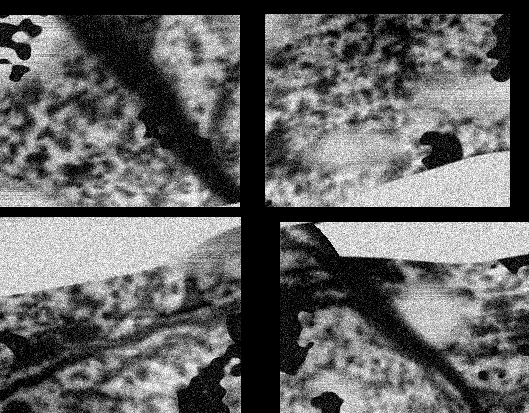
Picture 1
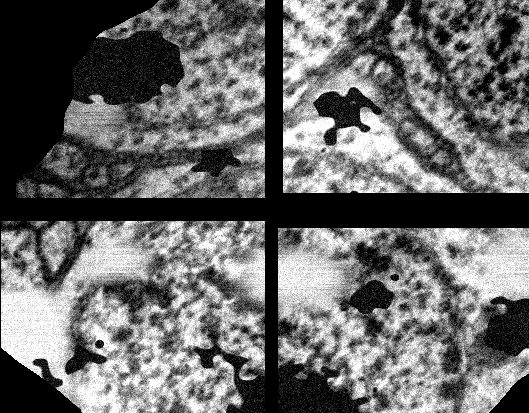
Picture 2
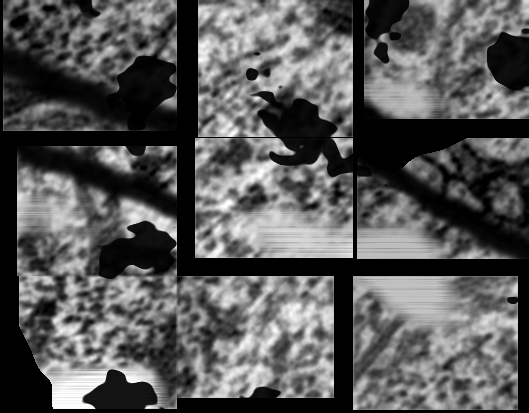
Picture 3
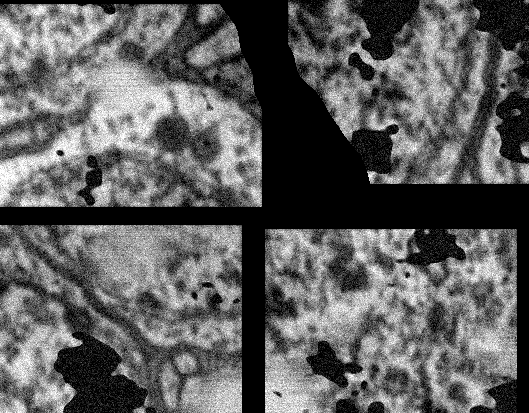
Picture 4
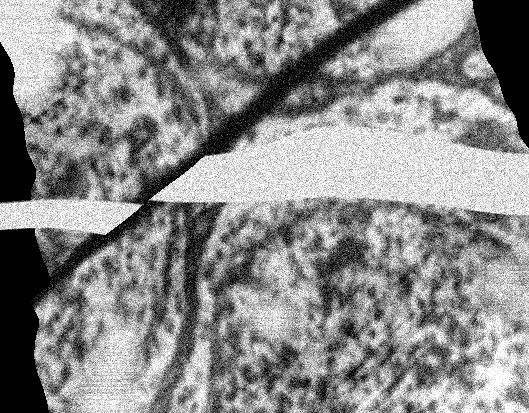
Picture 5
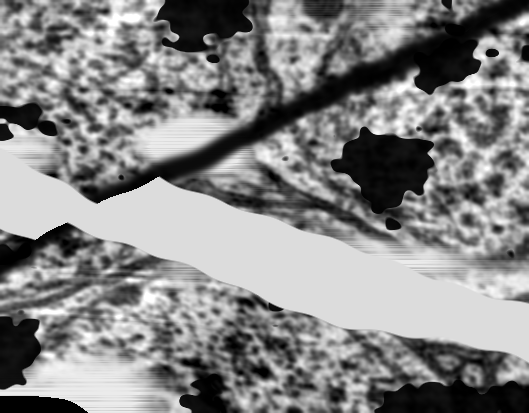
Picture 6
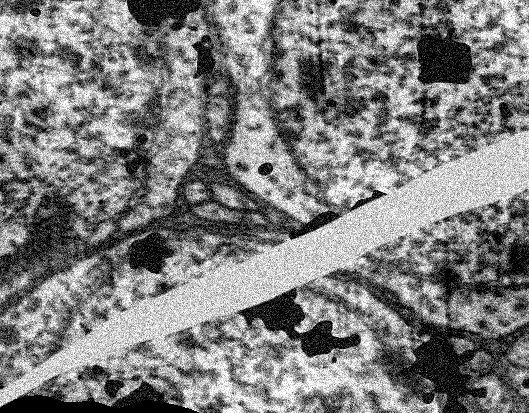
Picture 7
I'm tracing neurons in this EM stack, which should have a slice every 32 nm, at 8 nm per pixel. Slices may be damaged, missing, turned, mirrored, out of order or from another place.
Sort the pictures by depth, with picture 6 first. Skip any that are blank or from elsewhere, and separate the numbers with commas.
6, 4, 2, 1, 5, 7, 3

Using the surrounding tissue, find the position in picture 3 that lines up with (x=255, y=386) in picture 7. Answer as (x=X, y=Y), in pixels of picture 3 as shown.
(x=215, y=116)

